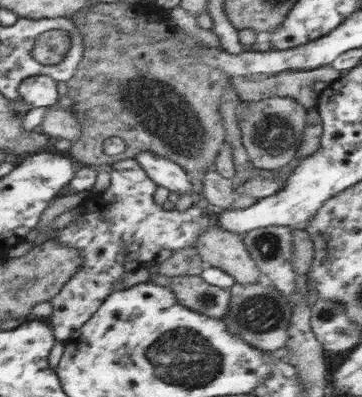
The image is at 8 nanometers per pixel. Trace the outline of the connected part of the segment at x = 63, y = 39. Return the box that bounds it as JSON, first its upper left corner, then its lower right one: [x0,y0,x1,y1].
[33,29,72,65]

